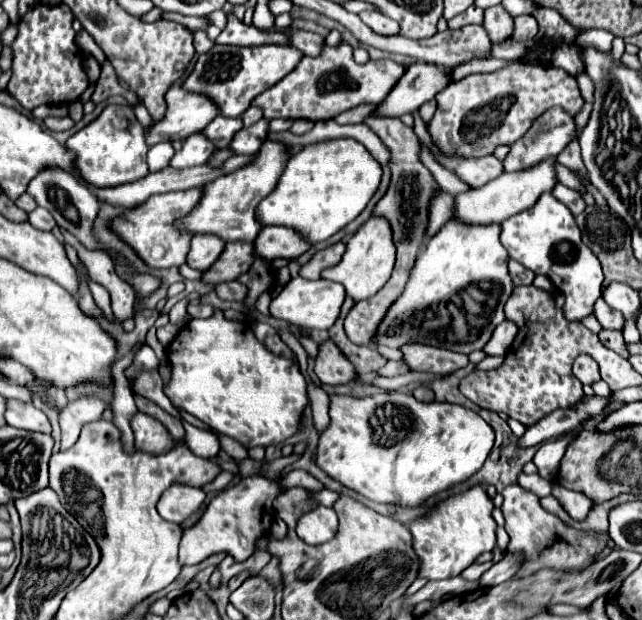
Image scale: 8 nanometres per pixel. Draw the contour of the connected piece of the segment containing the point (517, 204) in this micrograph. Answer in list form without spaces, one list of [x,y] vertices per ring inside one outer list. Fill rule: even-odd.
[[[554,157],[546,159],[544,163],[538,163],[538,167],[532,167],[528,171],[516,171],[516,173],[502,173],[500,177],[492,179],[490,183],[458,193],[454,195],[454,207],[452,207],[452,219],[460,221],[464,225],[492,225],[492,223],[502,223],[508,215],[516,215],[520,211],[526,211],[536,203],[536,199],[552,191],[556,183],[554,175]]]

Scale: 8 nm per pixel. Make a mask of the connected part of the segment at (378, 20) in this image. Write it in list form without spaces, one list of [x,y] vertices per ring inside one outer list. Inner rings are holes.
[[[364,11],[364,13],[360,13],[360,19],[372,29],[372,31],[376,31],[376,33],[380,33],[380,35],[394,35],[394,33],[398,33],[398,25],[394,23],[394,21],[388,21],[384,15],[380,15],[380,13],[374,13],[374,11]]]

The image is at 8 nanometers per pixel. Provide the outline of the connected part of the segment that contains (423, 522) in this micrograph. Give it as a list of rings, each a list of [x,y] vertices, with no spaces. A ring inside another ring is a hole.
[[[472,485],[468,491],[450,495],[428,509],[424,517],[410,521],[410,533],[414,537],[414,551],[420,557],[420,573],[424,579],[448,579],[460,575],[480,553],[492,551],[494,529],[492,501],[482,485]]]

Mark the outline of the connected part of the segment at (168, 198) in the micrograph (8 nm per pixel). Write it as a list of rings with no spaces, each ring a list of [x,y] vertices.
[[[188,189],[188,191],[172,191],[164,195],[152,195],[148,203],[142,203],[138,207],[126,209],[122,215],[110,219],[108,227],[110,231],[124,241],[128,247],[136,251],[136,255],[152,269],[162,269],[162,267],[180,267],[186,261],[186,253],[190,247],[190,235],[180,233],[174,229],[174,221],[180,215],[188,215],[188,211],[196,205],[200,199],[200,189]]]

